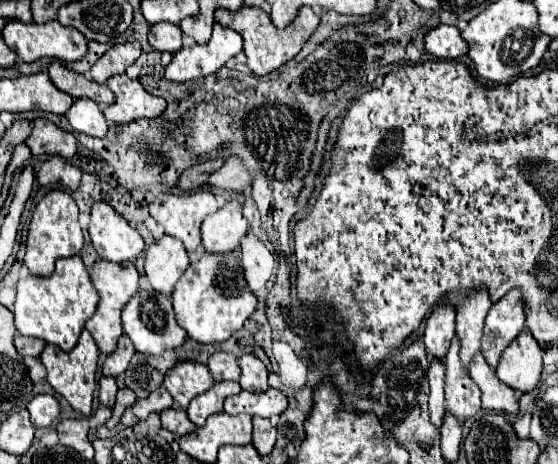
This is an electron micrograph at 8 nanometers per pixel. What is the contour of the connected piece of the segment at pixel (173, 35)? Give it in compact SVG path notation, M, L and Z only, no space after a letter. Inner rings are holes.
M159 23L159 25L151 25L149 31L149 43L155 51L169 51L169 53L177 53L183 45L181 45L181 29L179 25L173 23Z

